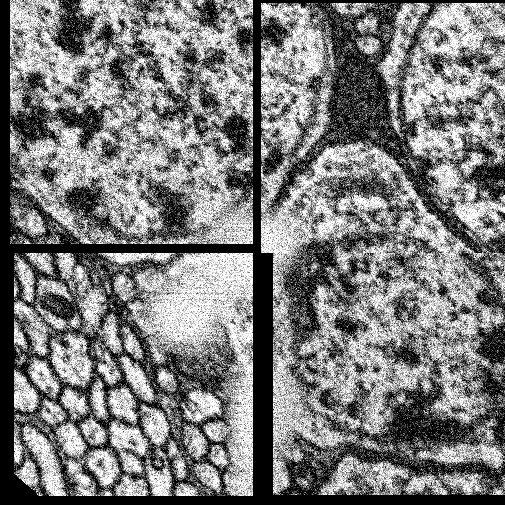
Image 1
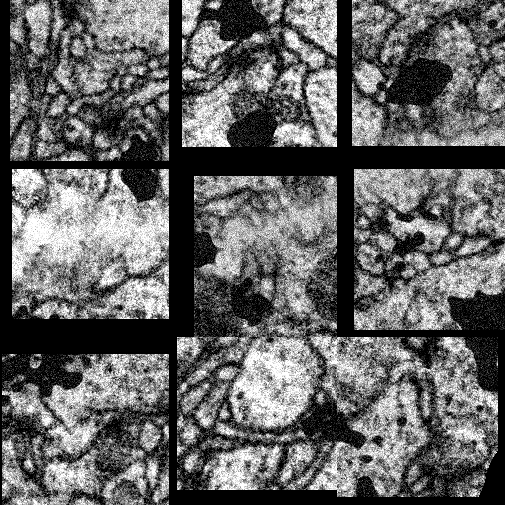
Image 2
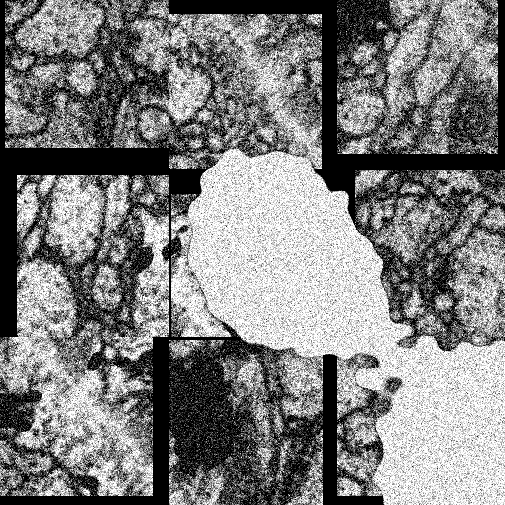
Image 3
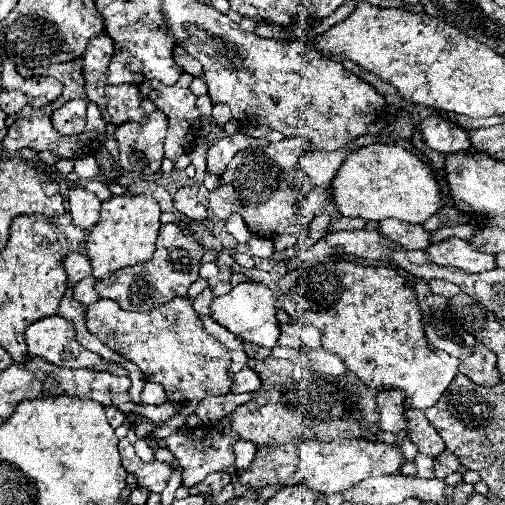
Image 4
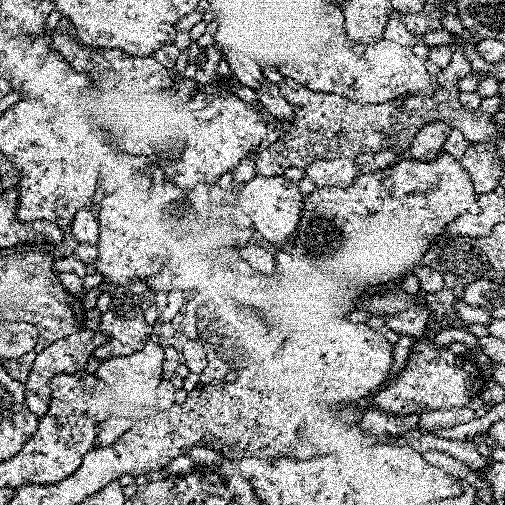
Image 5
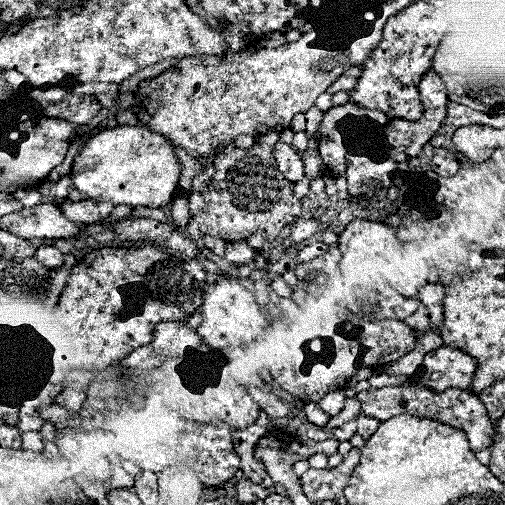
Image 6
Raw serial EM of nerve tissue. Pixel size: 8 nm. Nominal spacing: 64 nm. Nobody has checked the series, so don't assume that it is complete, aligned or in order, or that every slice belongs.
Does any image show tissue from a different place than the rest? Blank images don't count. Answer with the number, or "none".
1

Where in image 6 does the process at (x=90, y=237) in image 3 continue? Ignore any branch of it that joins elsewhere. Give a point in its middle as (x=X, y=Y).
(x=28, y=151)

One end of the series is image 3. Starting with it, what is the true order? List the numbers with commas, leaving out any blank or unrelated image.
3, 4, 6, 2, 5

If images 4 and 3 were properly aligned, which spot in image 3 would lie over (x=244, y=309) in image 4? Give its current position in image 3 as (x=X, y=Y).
(x=187, y=90)

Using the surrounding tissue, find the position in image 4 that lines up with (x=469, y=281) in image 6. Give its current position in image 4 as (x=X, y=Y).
(x=42, y=250)

